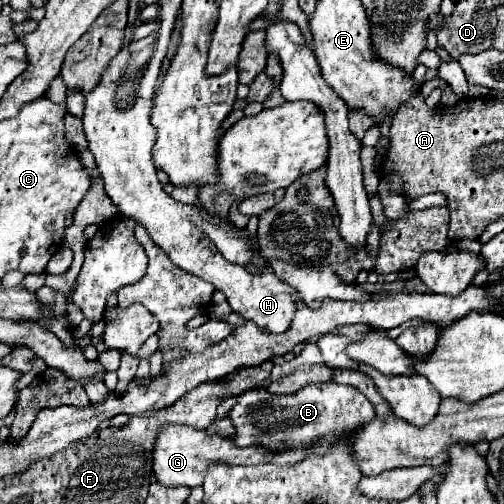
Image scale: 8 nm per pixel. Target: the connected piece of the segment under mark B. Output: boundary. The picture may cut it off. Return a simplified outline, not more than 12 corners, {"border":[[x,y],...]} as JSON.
{"border":[[352,386],[238,398],[236,444],[282,450],[376,416]]}

